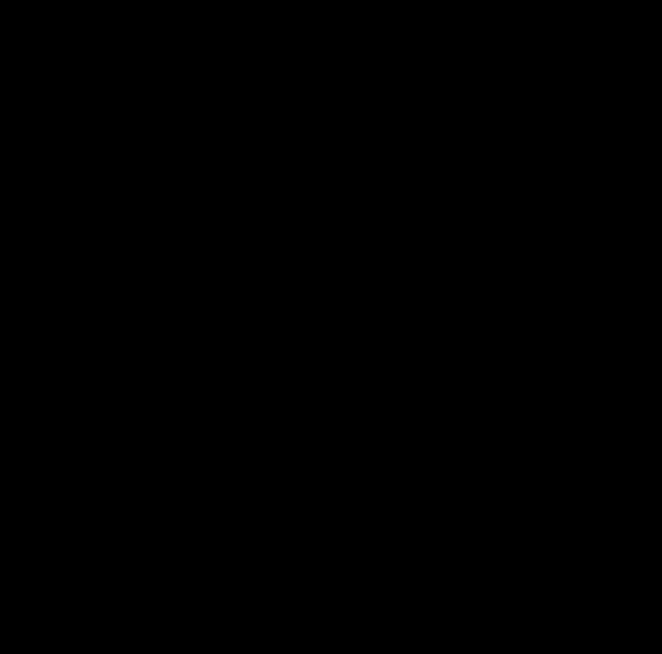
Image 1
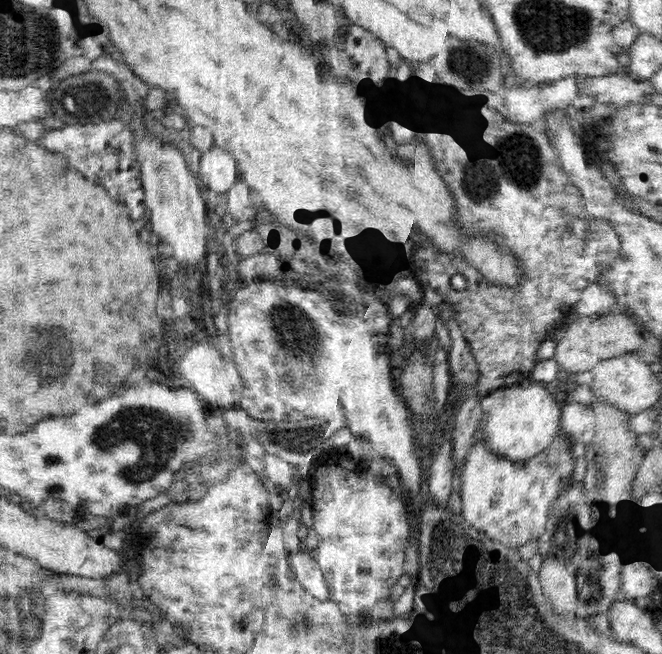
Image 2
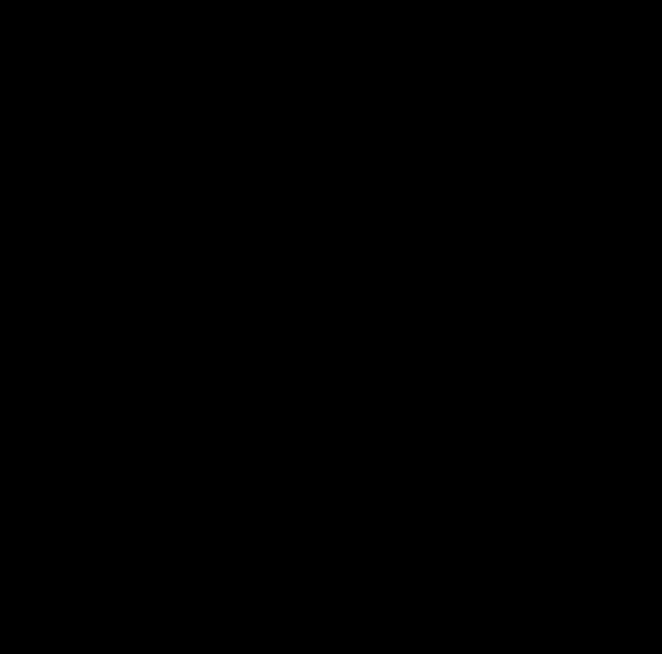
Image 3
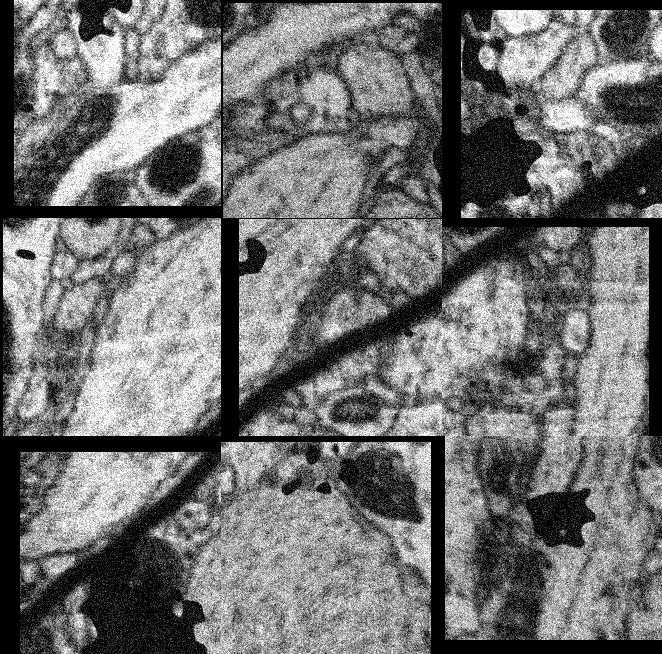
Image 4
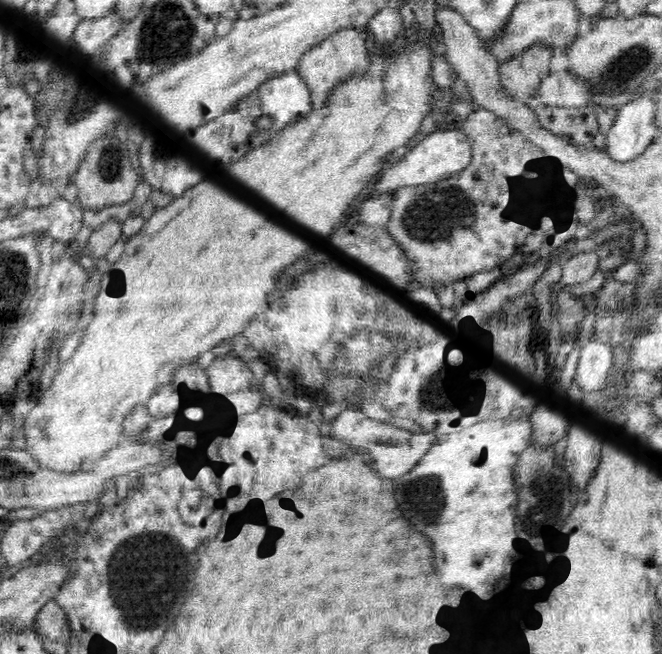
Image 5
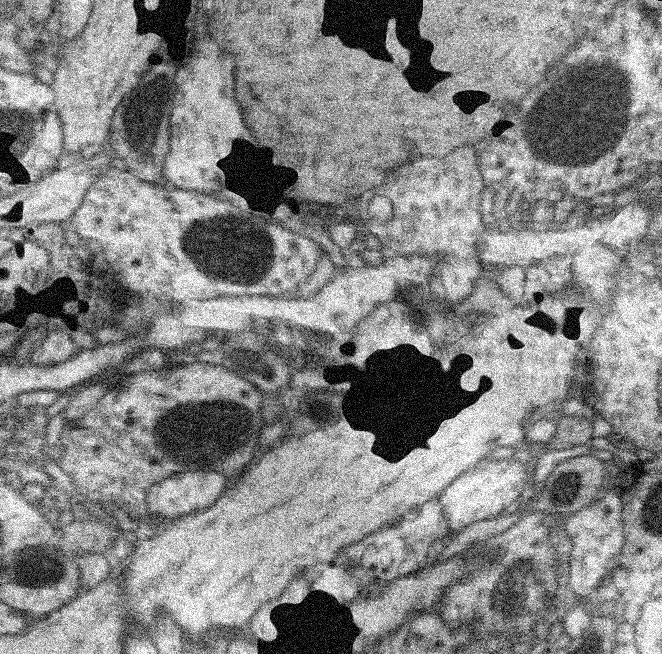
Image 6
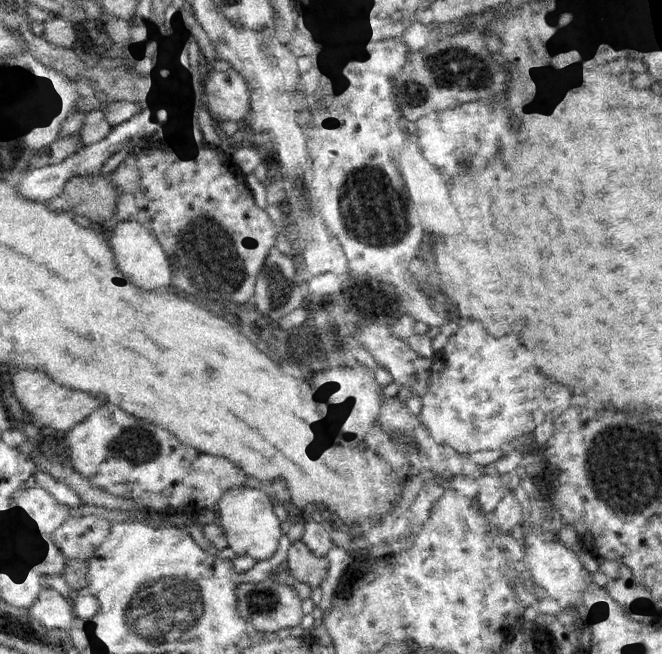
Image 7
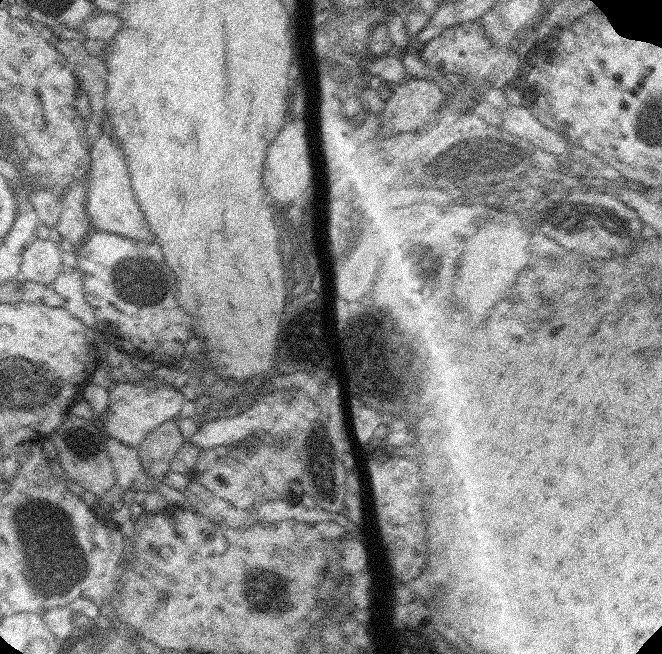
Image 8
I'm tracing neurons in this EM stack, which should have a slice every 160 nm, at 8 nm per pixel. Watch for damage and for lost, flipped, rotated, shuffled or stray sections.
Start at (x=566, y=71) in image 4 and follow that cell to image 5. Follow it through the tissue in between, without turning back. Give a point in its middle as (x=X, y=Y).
(x=521, y=73)

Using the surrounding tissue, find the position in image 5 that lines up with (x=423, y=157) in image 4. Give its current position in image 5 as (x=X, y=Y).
(x=389, y=154)

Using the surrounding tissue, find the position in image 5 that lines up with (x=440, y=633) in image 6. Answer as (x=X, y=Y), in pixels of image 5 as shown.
(x=139, y=72)

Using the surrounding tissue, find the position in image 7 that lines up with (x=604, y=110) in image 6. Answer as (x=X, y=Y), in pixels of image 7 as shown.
(x=636, y=481)

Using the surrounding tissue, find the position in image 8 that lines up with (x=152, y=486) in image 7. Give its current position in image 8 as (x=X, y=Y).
(x=114, y=310)

